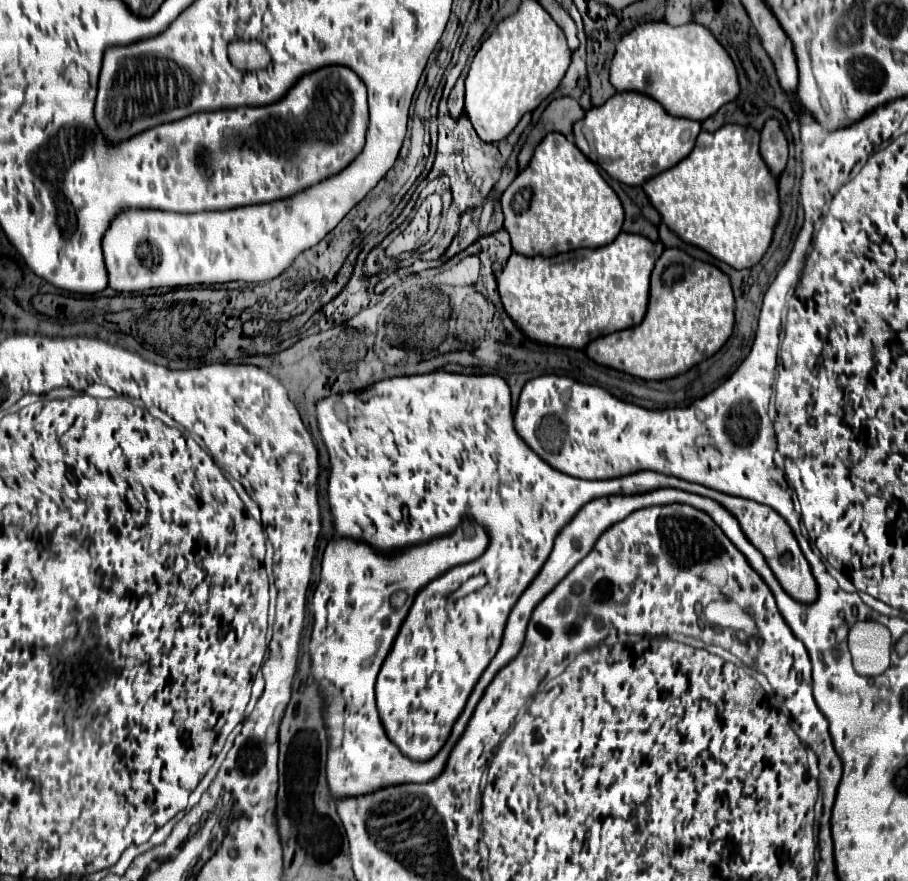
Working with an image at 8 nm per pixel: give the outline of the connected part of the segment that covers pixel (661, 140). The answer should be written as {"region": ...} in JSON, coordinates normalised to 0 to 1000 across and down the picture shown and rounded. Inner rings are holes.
{"region":[[[678,104],[672,114],[667,114],[663,120],[654,120],[645,127],[645,132],[634,138],[632,143],[632,157],[634,166],[659,188],[663,188],[674,202],[692,209],[703,211],[709,209],[714,202],[740,191],[744,184],[756,179],[767,161],[767,154],[771,150],[771,138],[738,132],[722,114],[703,107],[703,104]]]}

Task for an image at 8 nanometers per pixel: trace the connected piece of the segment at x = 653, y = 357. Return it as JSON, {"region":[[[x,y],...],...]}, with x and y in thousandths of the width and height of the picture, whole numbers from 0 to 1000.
{"region":[[[733,281],[718,309],[716,343],[709,363],[703,370],[652,386],[645,393],[645,402],[663,415],[709,431],[731,431],[786,404],[804,384],[806,372],[808,334],[804,316],[793,304],[767,295],[749,281]]]}

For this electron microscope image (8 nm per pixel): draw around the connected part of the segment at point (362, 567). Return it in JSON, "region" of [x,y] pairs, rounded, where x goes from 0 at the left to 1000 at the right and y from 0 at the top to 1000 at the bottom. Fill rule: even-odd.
{"region":[[[515,590],[509,593],[496,608],[447,622],[432,631],[414,629],[414,624],[410,624],[407,620],[396,620],[396,615],[388,615],[383,611],[370,611],[359,620],[355,633],[352,663],[344,677],[346,715],[341,726],[341,747],[344,747],[341,760],[354,785],[352,779],[359,779],[359,783],[368,781],[368,785],[377,790],[379,799],[377,844],[372,849],[363,849],[361,838],[359,883],[368,908],[405,904],[414,897],[436,890],[469,890],[480,885],[487,879],[498,849],[511,833],[524,799],[533,790],[535,779],[573,740],[579,715],[553,724],[553,733],[546,747],[542,747],[537,760],[533,760],[533,765],[529,767],[529,774],[520,783],[520,792],[515,792],[511,810],[507,810],[502,824],[498,826],[498,838],[493,838],[489,851],[485,851],[480,860],[471,865],[454,865],[427,840],[414,808],[412,774],[425,742],[432,736],[441,708],[445,706],[452,692],[458,672],[480,654],[496,647],[498,642],[524,636],[535,624],[535,620],[537,620],[535,602],[524,593]],[[441,670],[449,674],[449,681],[443,690],[432,690],[430,679],[434,672]]]}

